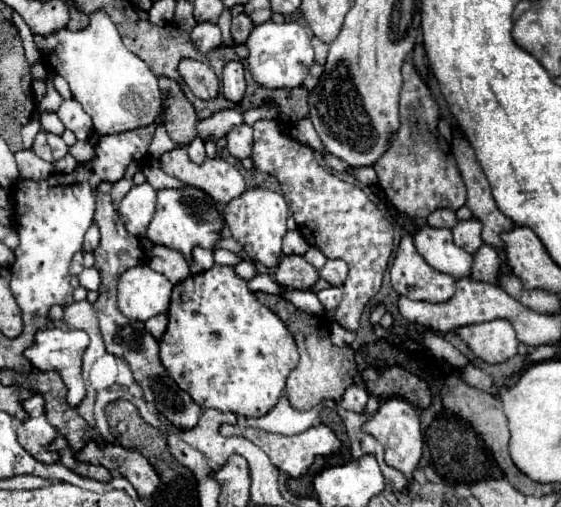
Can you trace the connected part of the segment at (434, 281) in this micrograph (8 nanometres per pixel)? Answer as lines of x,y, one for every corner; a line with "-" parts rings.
411,236
401,240
399,252
391,266
391,284
393,288
411,300
439,304
453,296
455,278
443,272
433,270
421,254
415,250

